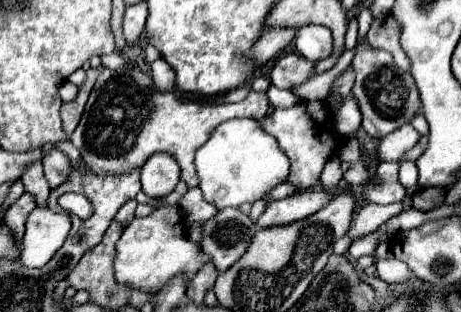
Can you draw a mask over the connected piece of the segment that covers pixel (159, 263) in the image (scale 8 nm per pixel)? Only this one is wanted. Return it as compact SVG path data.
M162 206L144 218L134 218L124 228L120 240L116 242L114 270L120 284L156 294L176 274L188 274L188 278L192 278L206 260L210 258L206 258L198 246L186 240L182 210L176 206Z

